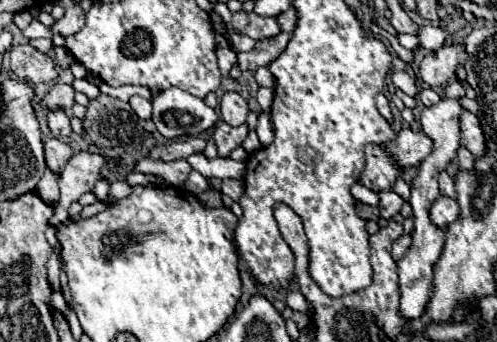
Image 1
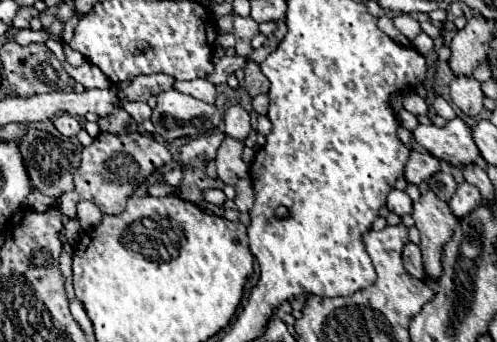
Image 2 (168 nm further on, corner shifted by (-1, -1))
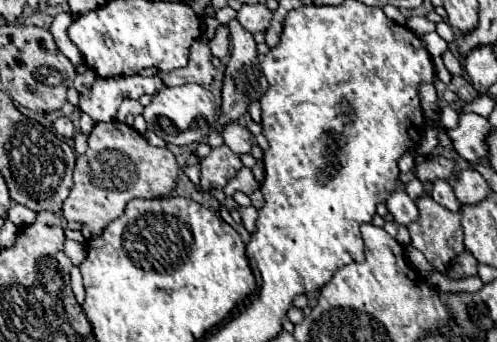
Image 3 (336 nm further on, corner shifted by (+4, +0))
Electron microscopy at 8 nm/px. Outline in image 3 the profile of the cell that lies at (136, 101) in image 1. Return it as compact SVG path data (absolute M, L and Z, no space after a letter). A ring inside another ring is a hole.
M125 98L125 100L123 100L123 104L121 104L121 108L119 108L117 120L119 120L119 122L123 122L123 124L133 126L133 118L135 118L137 114L141 114L141 112L143 112L143 106L139 104L139 100Z

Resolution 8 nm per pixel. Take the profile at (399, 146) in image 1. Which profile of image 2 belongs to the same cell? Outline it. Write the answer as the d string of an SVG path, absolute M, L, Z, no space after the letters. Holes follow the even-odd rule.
M460 117L448 121L446 127L418 125L416 143L448 165L466 165L466 161L476 161L480 157L470 127Z

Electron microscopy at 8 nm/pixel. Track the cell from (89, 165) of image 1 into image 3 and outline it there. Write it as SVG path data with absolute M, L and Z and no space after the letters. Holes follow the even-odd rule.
M107 122L107 124L95 124L95 128L89 134L89 150L83 156L77 156L75 174L73 174L73 188L69 196L63 202L63 216L67 220L93 226L93 238L101 236L109 222L113 222L121 212L125 210L125 204L133 198L163 198L167 196L177 182L179 166L175 162L175 156L167 148L155 148L151 146L135 128L121 124L121 122Z

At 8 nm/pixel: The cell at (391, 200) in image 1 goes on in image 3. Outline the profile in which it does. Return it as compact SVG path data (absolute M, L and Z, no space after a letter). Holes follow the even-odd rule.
M405 190L393 192L393 196L387 200L387 208L393 214L397 224L407 226L407 224L411 224L411 222L415 222L419 218L419 210L417 210L415 202L407 196Z

